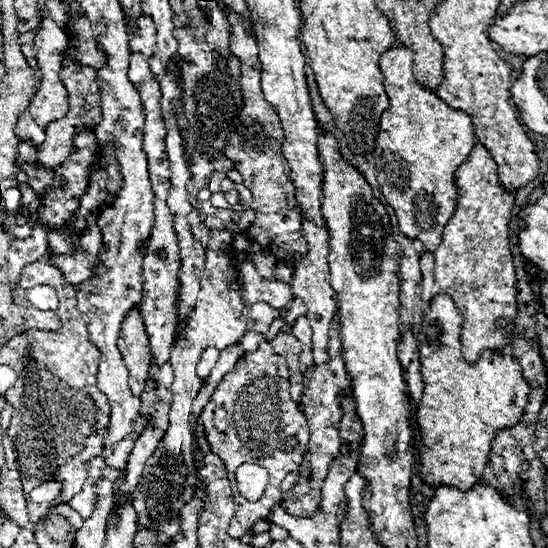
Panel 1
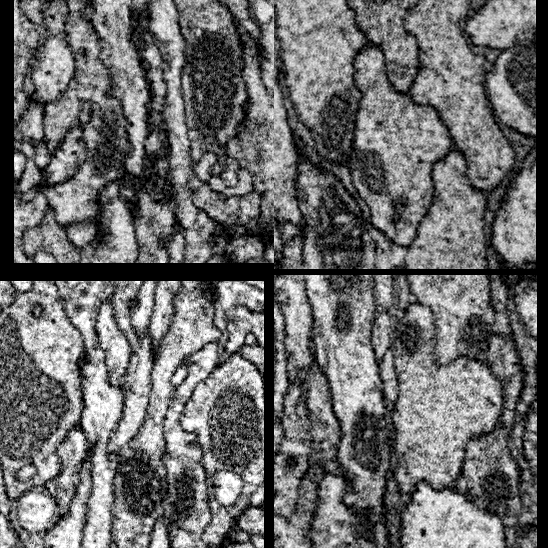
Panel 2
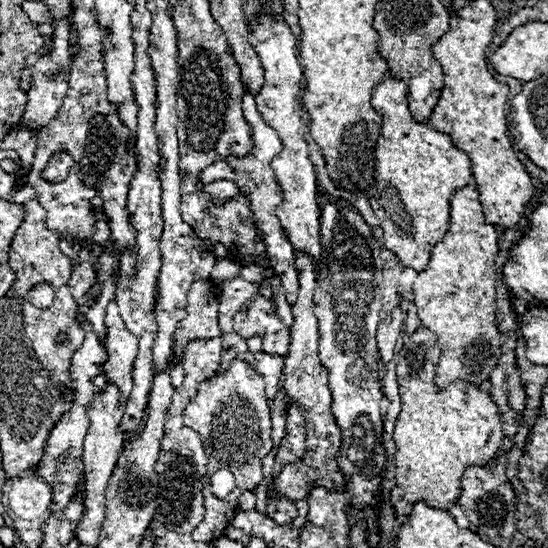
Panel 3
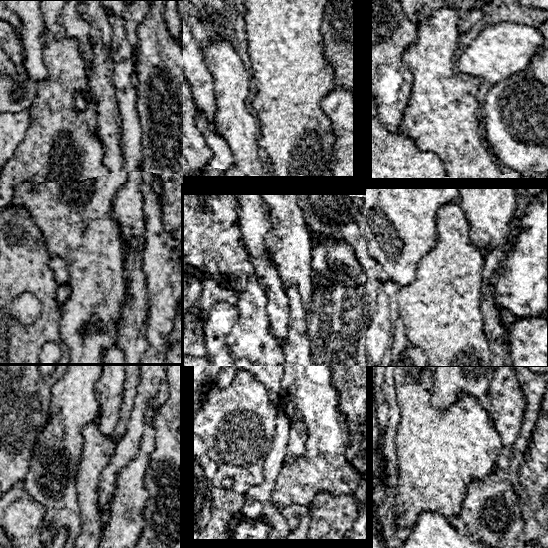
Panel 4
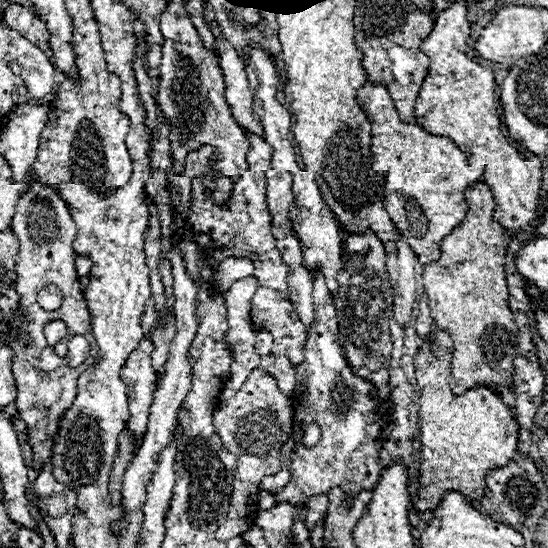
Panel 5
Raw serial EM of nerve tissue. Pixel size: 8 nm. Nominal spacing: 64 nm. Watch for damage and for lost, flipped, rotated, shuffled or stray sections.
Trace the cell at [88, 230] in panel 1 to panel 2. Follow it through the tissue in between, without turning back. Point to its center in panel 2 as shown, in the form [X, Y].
[79, 233]

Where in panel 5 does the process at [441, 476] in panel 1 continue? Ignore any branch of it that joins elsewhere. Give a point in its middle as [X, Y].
[463, 437]

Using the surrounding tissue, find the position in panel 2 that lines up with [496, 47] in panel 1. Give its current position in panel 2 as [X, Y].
[469, 38]

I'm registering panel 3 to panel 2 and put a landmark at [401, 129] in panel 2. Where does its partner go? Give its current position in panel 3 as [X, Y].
[418, 151]

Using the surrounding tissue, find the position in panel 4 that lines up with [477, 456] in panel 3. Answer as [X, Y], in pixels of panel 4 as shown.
[477, 460]

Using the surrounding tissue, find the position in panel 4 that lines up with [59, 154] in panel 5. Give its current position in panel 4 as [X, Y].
[37, 169]

